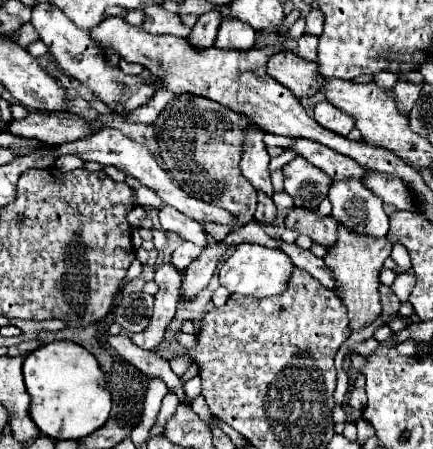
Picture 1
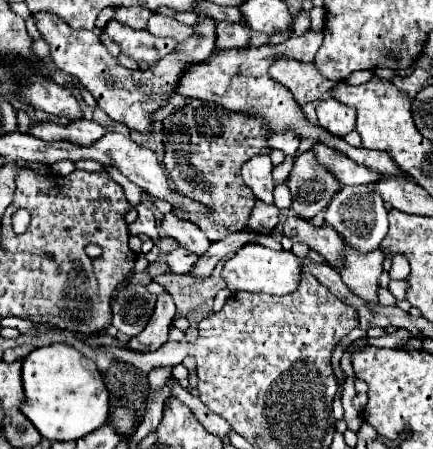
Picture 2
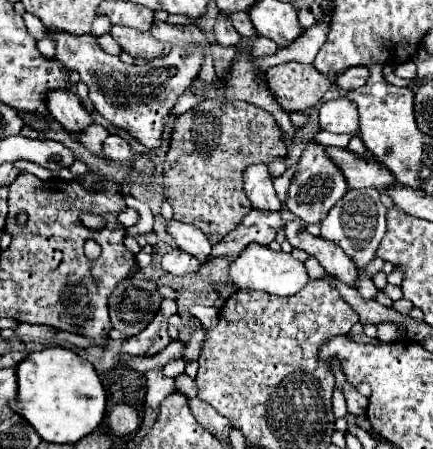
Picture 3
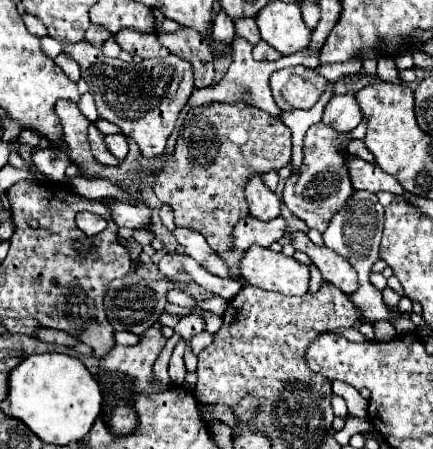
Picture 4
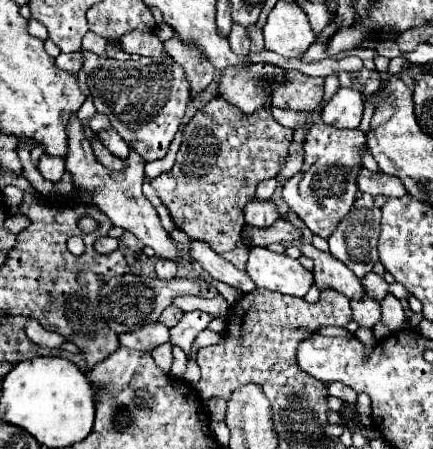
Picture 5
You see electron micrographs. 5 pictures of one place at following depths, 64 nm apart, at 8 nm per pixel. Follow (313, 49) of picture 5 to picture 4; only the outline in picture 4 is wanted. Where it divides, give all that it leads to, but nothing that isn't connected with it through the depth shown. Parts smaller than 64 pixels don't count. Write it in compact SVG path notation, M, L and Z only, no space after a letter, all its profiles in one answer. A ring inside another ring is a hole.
M234 36L232 40L232 64L230 64L230 70L226 72L226 76L222 78L222 82L218 86L210 86L210 88L204 88L204 90L194 90L194 94L190 96L190 106L202 106L202 104L210 104L210 102L239 102L243 101L252 106L258 106L266 112L270 112L272 116L280 120L280 108L274 106L274 99L271 93L271 89L268 88L268 78L272 72L278 69L283 69L294 64L304 64L306 68L316 68L318 66L318 52L314 50L302 50L298 54L292 54L292 56L282 56L277 61L268 62L256 62L252 58L251 44L240 38L240 36Z

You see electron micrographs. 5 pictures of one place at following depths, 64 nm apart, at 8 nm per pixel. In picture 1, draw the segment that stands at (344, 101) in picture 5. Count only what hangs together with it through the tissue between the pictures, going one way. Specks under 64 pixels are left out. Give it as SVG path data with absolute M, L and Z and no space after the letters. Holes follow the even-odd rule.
M324 100L320 104L316 104L314 108L314 118L320 126L328 128L330 132L336 132L340 136L346 136L352 128L354 128L354 118L346 112L342 112L338 106L334 106L332 102Z

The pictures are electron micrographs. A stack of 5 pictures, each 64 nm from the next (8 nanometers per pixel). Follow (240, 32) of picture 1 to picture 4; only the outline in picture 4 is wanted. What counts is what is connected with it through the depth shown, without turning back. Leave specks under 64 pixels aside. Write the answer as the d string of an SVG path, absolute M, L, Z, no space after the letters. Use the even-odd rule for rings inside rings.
M218 10L216 18L214 18L214 23L212 25L212 36L216 38L218 42L226 42L230 44L232 38L234 38L234 22L226 16L224 10Z

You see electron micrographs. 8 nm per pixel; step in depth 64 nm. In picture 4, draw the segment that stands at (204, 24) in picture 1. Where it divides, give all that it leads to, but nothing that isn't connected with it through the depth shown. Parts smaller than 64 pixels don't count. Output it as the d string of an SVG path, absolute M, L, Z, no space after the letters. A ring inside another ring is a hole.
M86 40L80 44L64 46L64 54L80 64L82 78L90 86L90 94L96 100L98 116L114 122L126 138L132 138L144 158L164 154L168 138L176 126L178 114L186 106L194 84L192 68L178 56L148 58L142 62L122 62L118 58L106 58L102 50L90 46Z

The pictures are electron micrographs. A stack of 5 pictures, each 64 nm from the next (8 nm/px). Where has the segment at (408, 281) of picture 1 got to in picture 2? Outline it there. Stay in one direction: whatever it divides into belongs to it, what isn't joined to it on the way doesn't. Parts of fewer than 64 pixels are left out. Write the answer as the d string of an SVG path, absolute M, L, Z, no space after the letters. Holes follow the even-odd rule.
M392 280L390 284L388 284L388 290L392 292L392 296L396 298L396 300L404 300L406 298L406 280Z

